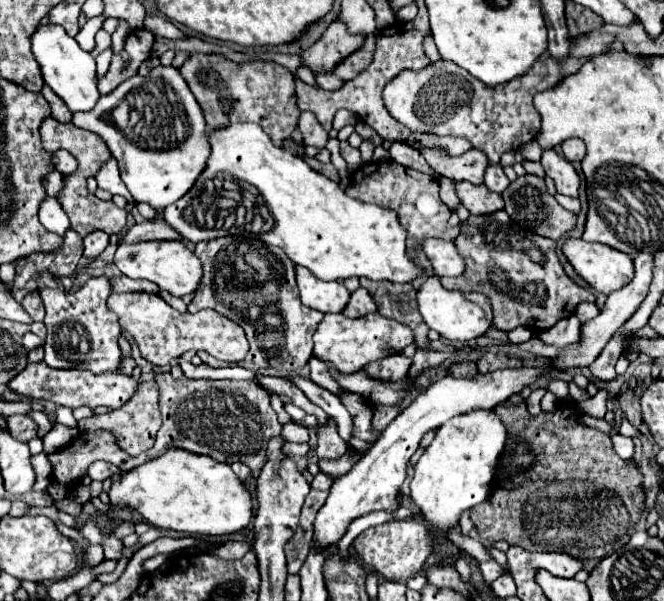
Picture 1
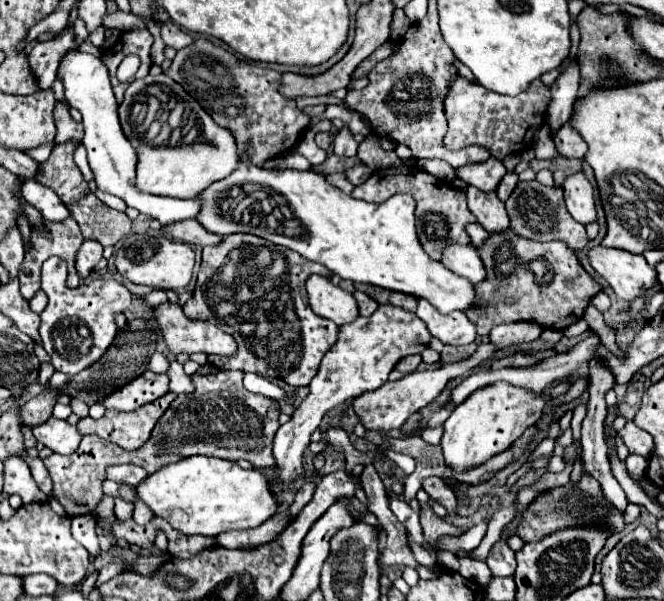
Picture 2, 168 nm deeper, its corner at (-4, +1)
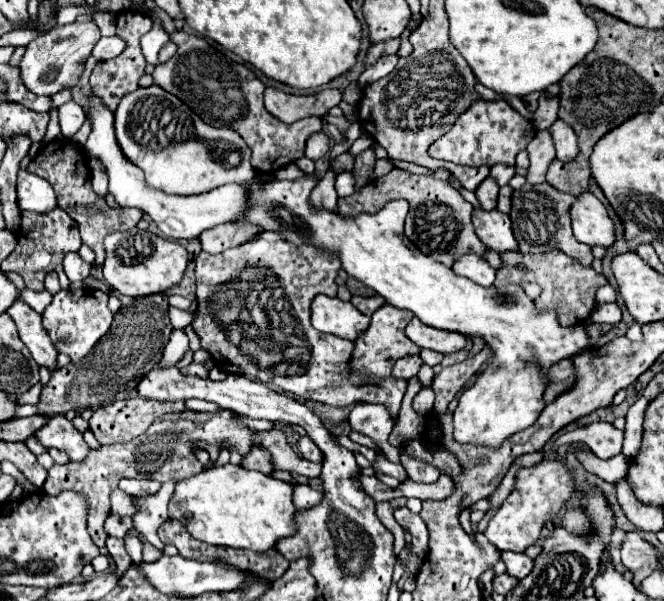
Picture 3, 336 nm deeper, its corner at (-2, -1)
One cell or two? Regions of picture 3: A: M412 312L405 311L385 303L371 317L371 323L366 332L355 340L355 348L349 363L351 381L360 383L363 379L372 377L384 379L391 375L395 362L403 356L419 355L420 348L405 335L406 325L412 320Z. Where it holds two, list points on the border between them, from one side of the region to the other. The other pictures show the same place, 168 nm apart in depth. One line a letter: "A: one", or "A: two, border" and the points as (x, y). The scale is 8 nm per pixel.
A: one

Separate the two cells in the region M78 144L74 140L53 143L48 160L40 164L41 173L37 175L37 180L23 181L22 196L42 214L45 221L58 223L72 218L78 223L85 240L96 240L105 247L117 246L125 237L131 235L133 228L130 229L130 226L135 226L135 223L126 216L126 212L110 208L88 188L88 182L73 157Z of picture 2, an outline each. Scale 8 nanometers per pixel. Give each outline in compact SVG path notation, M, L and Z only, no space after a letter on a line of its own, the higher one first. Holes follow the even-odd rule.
M67 140L63 143L53 143L48 160L40 164L41 173L37 175L37 181L45 184L58 198L64 202L69 210L71 218L78 223L82 237L85 240L96 240L101 242L102 246L117 246L123 242L125 237L131 235L135 223L126 216L126 212L121 212L110 208L95 196L94 192L88 188L88 182L84 179L80 168L74 161L74 151L78 148L79 143L74 140Z
M37 180L23 181L22 196L35 210L38 210L45 221L63 222L71 218L64 202L58 198L54 190Z

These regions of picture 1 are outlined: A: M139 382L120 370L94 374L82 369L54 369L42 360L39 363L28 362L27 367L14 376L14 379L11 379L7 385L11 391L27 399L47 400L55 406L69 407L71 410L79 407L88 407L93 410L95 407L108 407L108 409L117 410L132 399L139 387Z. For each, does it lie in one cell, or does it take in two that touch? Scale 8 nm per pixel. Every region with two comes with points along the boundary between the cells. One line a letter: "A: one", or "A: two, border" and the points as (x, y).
A: one

